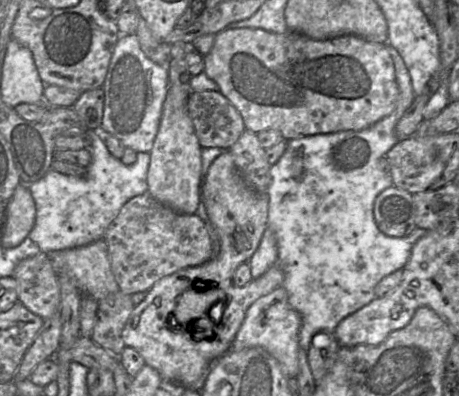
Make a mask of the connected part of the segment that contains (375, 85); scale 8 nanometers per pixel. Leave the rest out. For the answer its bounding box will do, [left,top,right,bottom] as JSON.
[203,28,399,140]

